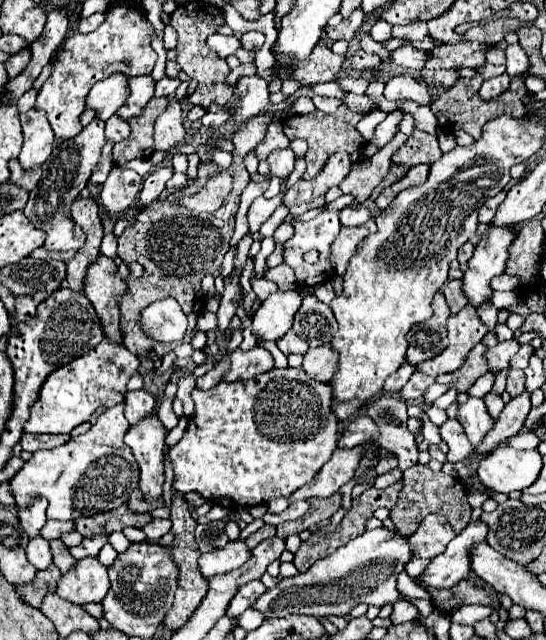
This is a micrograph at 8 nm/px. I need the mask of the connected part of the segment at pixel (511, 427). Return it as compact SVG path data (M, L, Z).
M524 391L522 395L514 397L504 407L504 411L500 413L500 417L494 421L492 429L486 433L484 441L478 447L474 447L474 451L472 451L472 455L468 459L476 457L476 455L486 455L492 449L496 449L502 441L506 441L510 435L516 435L522 429L528 411L530 411L530 393Z

